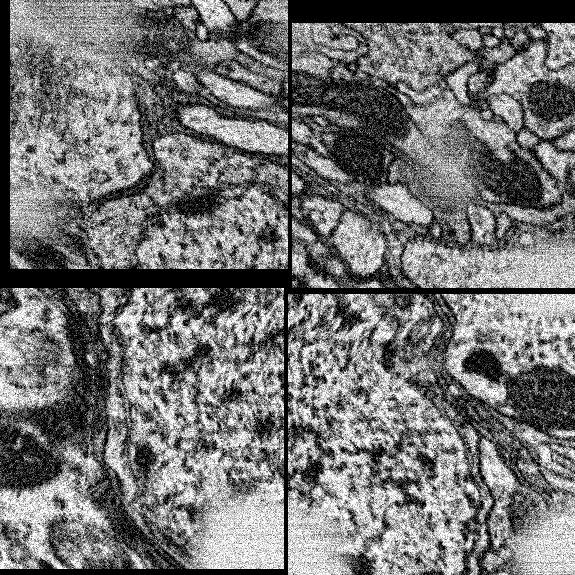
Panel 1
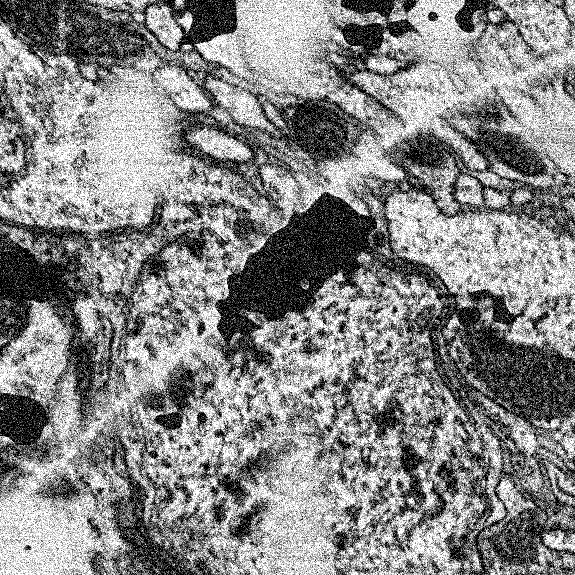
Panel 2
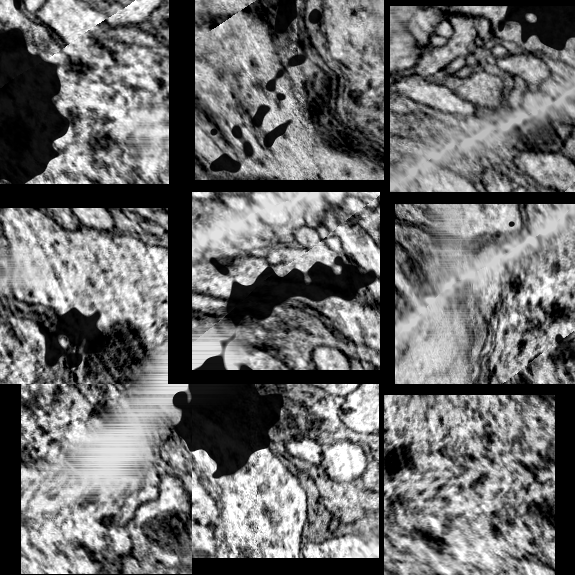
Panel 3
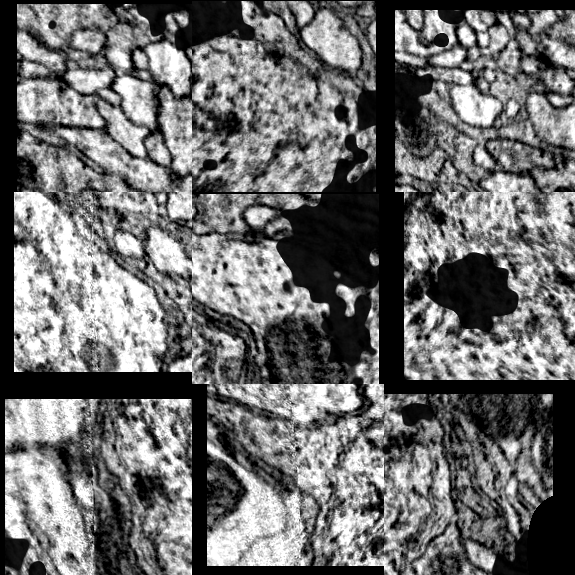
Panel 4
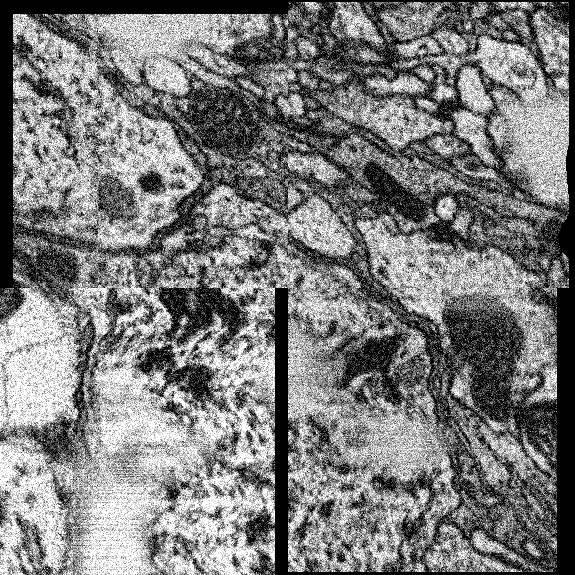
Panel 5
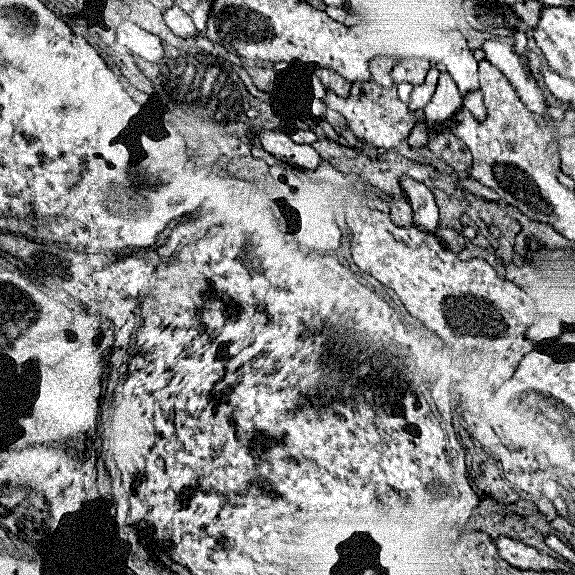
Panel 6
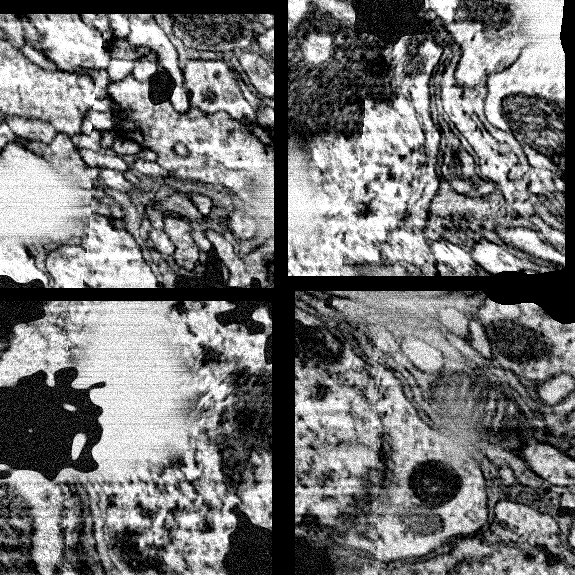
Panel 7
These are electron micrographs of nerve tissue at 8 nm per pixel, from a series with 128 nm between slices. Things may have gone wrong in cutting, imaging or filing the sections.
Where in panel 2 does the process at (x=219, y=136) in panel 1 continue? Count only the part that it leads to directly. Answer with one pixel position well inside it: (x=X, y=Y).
(x=224, y=148)

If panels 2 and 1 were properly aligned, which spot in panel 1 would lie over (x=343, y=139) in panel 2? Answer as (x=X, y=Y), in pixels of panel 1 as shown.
(x=377, y=165)

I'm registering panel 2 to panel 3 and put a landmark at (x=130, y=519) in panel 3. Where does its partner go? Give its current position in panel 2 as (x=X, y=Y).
(x=472, y=543)

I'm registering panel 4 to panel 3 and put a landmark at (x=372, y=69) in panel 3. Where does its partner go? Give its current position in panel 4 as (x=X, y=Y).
(x=172, y=496)

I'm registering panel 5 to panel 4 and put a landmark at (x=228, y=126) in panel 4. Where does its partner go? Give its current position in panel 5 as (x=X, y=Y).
(x=217, y=307)

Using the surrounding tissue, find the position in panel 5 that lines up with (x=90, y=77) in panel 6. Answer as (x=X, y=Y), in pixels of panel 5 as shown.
(x=110, y=100)

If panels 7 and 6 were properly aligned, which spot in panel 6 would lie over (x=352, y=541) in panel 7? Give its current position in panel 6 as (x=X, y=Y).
(x=63, y=241)

